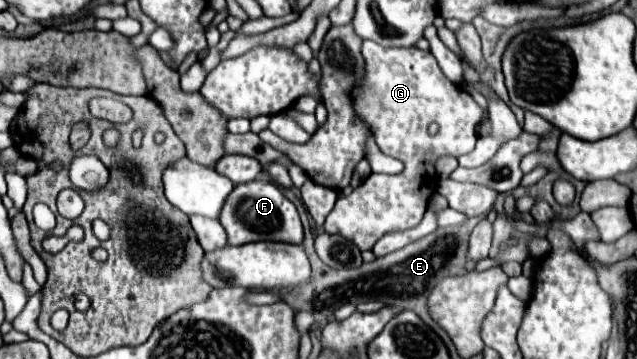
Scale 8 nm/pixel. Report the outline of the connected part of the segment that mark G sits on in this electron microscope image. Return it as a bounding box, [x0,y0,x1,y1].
[323,41,483,251]

